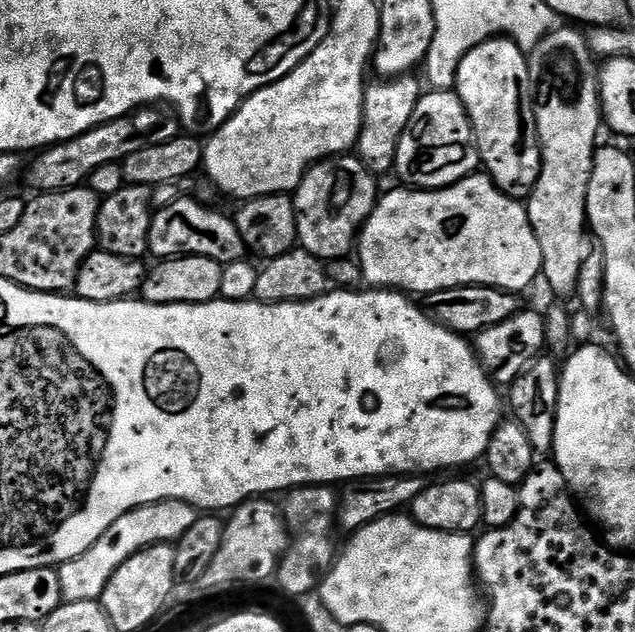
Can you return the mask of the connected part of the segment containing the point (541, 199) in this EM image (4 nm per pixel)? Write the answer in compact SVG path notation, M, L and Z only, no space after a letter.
M555 27L553 32L544 37L535 48L528 52L528 89L534 105L534 125L538 131L538 141L542 147L542 165L540 178L536 178L536 186L525 197L526 213L530 219L532 230L536 234L536 242L540 242L542 255L541 279L555 292L555 297L573 297L578 291L580 266L588 255L588 225L586 222L586 199L588 198L588 178L592 174L594 154L599 147L598 127L603 127L602 105L598 98L598 73L595 57L590 55L590 47L586 44L585 35L577 27Z

